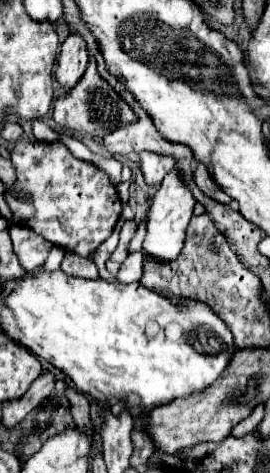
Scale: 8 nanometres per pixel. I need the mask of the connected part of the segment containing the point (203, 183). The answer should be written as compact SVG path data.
M199 163L199 165L193 169L193 181L197 183L197 187L199 187L205 195L213 197L215 201L219 201L219 203L231 203L231 197L227 197L227 195L215 185L215 181L213 181L211 175L207 173L207 167L205 167L205 165Z

